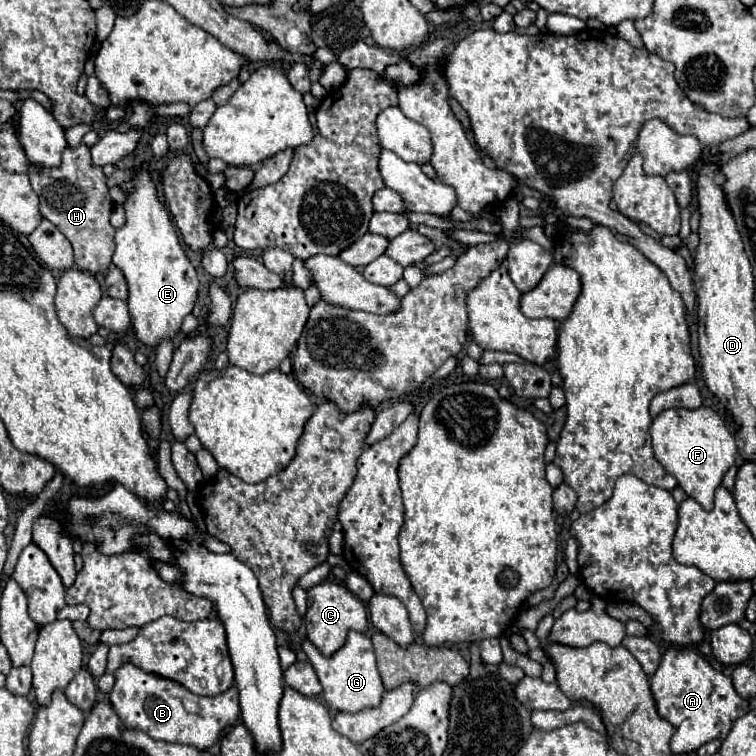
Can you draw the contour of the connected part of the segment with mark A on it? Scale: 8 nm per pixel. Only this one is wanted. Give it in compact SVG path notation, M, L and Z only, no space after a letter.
M689 647L665 651L657 671L649 677L649 683L659 717L675 727L671 737L673 755L697 751L713 739L723 741L731 731L733 721L749 711L749 703L737 695L731 679L715 671L699 651Z

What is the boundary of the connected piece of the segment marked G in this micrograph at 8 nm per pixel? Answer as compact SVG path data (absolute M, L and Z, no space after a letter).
M349 631L347 633L347 641L345 645L335 651L331 657L325 657L319 653L319 649L305 641L301 645L301 649L307 653L309 663L313 665L321 685L323 685L323 697L325 703L335 709L335 711L361 711L365 707L375 707L381 701L381 695L385 691L381 675L377 671L377 663L375 663L375 653L373 653L373 643L365 633L359 631Z

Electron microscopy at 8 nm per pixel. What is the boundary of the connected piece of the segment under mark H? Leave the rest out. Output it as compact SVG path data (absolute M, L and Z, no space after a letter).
M79 145L77 149L65 149L61 167L57 169L29 169L33 191L41 199L41 215L49 219L73 245L75 265L81 271L91 275L105 273L111 265L111 257L115 251L115 229L109 223L109 215L113 209L105 175L101 167L91 165L91 155L87 145Z

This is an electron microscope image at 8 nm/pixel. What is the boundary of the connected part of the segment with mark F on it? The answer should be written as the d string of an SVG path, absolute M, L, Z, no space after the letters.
M709 407L667 409L653 419L649 433L657 461L679 481L679 487L691 499L703 505L703 509L711 511L713 493L721 485L727 469L735 463L737 455L737 443L727 423Z

